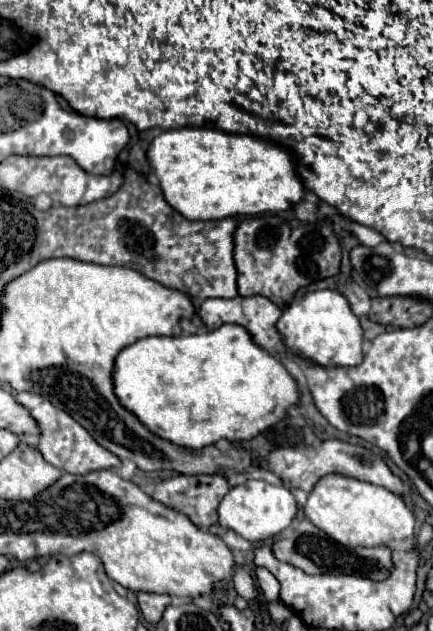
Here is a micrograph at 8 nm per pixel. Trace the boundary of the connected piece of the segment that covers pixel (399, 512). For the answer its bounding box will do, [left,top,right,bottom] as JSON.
[305,474,415,546]

